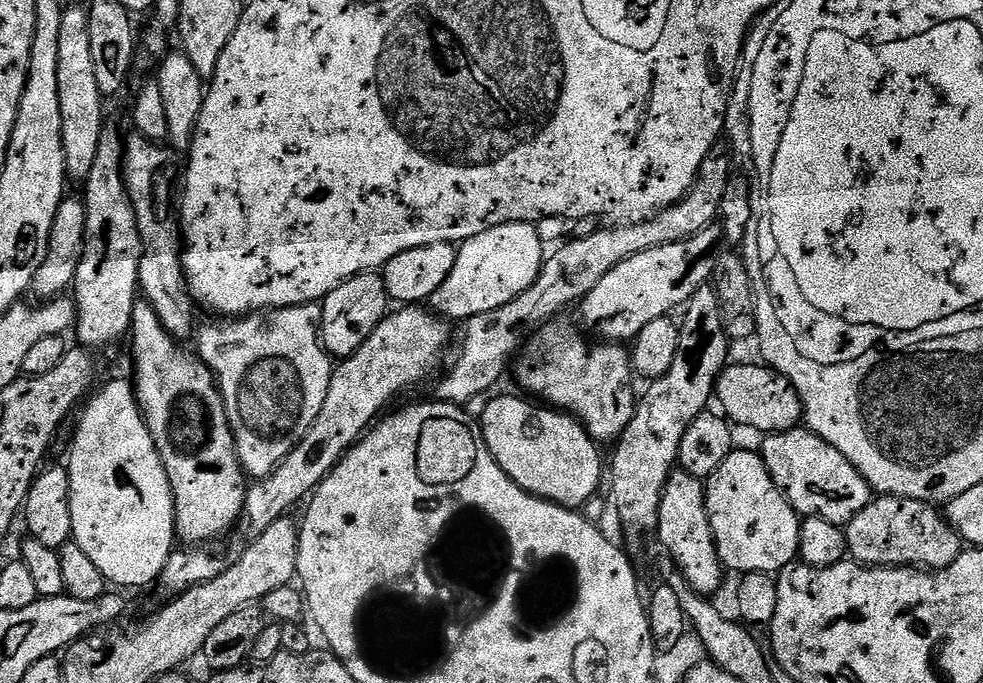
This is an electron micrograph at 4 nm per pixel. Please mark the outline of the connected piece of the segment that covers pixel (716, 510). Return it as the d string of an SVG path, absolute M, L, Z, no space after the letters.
M734 450L728 455L716 473L707 477L704 505L708 508L720 562L729 573L778 574L799 557L802 517L790 506L770 470L766 470L759 451Z

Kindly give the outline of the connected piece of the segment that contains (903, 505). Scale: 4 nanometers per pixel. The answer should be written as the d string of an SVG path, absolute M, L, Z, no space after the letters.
M877 495L865 508L858 510L858 514L854 514L854 518L846 526L846 535L848 556L853 561L873 568L945 568L950 566L950 562L954 562L954 558L958 558L966 548L947 515L937 505L905 496Z

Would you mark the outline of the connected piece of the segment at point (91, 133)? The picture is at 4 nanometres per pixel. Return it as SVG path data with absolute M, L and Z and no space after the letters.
M67 7L63 14L61 35L58 37L58 102L62 117L62 146L65 175L72 181L83 182L94 166L98 142L104 129L102 103L91 57L89 18L85 7Z

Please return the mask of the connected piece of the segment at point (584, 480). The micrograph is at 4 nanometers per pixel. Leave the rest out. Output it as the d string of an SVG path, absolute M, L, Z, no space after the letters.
M495 396L483 405L478 428L498 466L522 491L564 508L583 509L583 504L600 488L597 441L566 412L537 406L516 396Z

